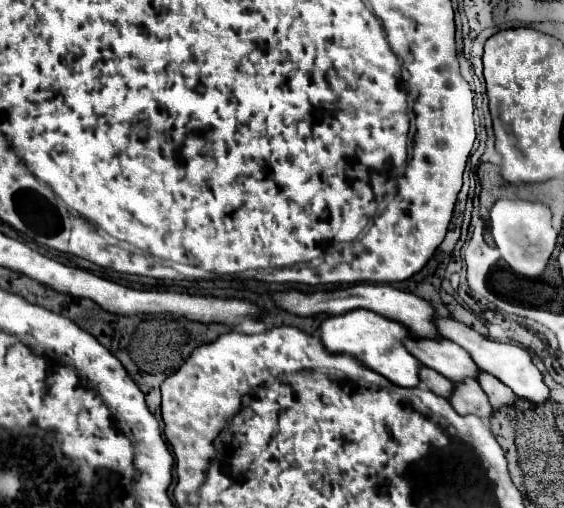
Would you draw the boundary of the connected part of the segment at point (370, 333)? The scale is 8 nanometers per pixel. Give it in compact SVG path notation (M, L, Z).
M351 310L347 314L341 316L329 316L321 322L319 326L319 338L325 346L327 352L331 354L351 354L355 356L365 368L379 372L381 376L385 376L389 382L403 386L403 388L411 388L419 384L419 360L415 360L403 346L401 340L411 336L401 324L387 320L371 310Z

